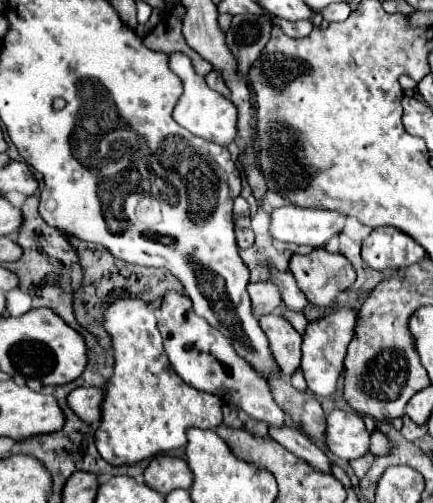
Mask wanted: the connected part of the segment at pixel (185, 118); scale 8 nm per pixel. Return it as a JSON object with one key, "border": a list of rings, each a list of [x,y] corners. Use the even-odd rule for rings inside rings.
{"border":[[[183,52],[169,54],[169,68],[181,78],[183,82],[183,94],[177,100],[177,106],[173,110],[173,118],[179,126],[187,128],[191,134],[201,136],[209,142],[215,142],[219,146],[227,146],[237,138],[237,108],[231,100],[223,98],[219,92],[211,90],[205,84],[205,78],[199,76],[191,64],[191,58]]]}

